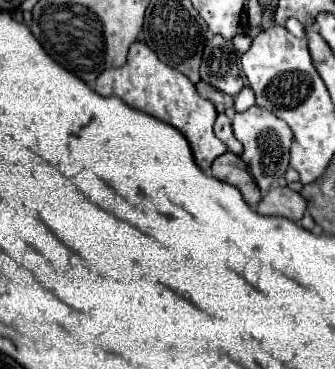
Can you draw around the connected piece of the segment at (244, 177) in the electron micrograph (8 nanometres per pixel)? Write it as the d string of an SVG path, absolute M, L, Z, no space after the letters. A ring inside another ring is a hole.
M226 151L222 157L214 159L212 175L216 179L224 181L224 183L230 183L230 185L238 187L242 197L244 197L244 201L250 207L256 207L258 201L262 199L262 193L260 193L258 185L254 183L254 179L250 177L250 171L248 171L246 163L238 155L234 155L230 151Z

